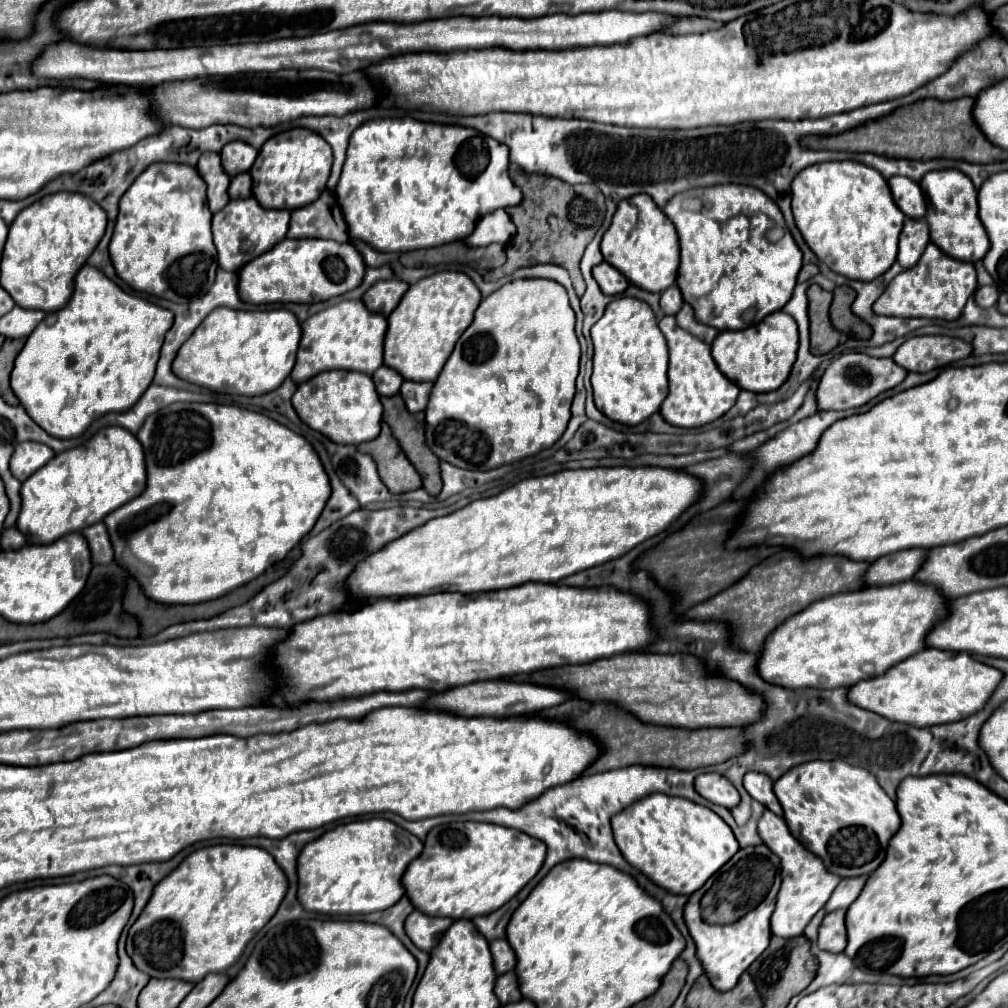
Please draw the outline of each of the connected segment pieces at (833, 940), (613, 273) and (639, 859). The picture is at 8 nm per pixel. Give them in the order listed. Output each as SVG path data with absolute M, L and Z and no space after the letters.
M837 909L833 913L827 913L821 927L819 927L819 947L825 951L843 951L847 945L847 933L845 933L845 911Z
M599 263L593 267L593 277L605 295L621 295L627 289L627 279L609 263Z
M653 793L623 809L611 819L611 827L621 855L655 885L673 895L695 893L739 851L733 831L719 815L683 797L663 793Z

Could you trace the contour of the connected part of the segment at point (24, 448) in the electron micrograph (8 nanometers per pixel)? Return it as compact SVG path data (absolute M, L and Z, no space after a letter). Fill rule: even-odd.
M35 441L19 443L11 457L11 473L19 481L25 481L29 475L41 469L53 455L55 453L43 443L35 443Z

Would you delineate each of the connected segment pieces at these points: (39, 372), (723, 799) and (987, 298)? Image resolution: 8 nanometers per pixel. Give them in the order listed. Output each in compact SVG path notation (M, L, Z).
M85 265L75 275L75 291L69 303L55 313L47 313L25 341L25 347L15 359L11 389L31 419L49 435L57 439L79 437L93 423L93 419L111 411L127 411L139 401L145 387L153 381L159 349L171 325L171 311L121 291L99 269Z
M719 773L697 775L695 789L707 801L711 801L715 805L723 805L727 809L733 809L741 801L739 791L733 787L733 783L729 779L725 779L723 775L719 775Z
M987 285L987 287L979 287L975 291L975 303L979 307L993 307L999 299L999 291L993 287L993 285Z

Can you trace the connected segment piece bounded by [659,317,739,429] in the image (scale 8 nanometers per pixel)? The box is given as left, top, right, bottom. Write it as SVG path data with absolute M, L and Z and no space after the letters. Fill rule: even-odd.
M663 317L659 321L669 345L669 395L661 405L661 415L675 427L703 427L723 413L727 413L739 395L739 387L725 379L711 357L711 347L689 335L685 329L675 325L675 317Z

